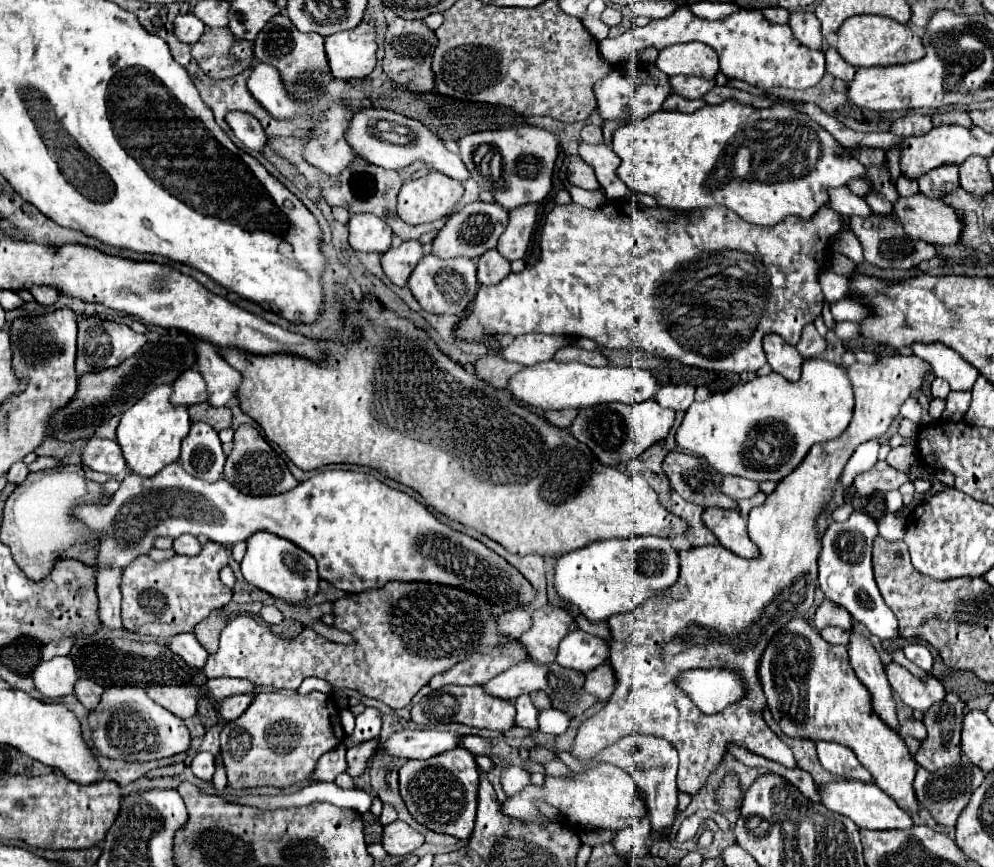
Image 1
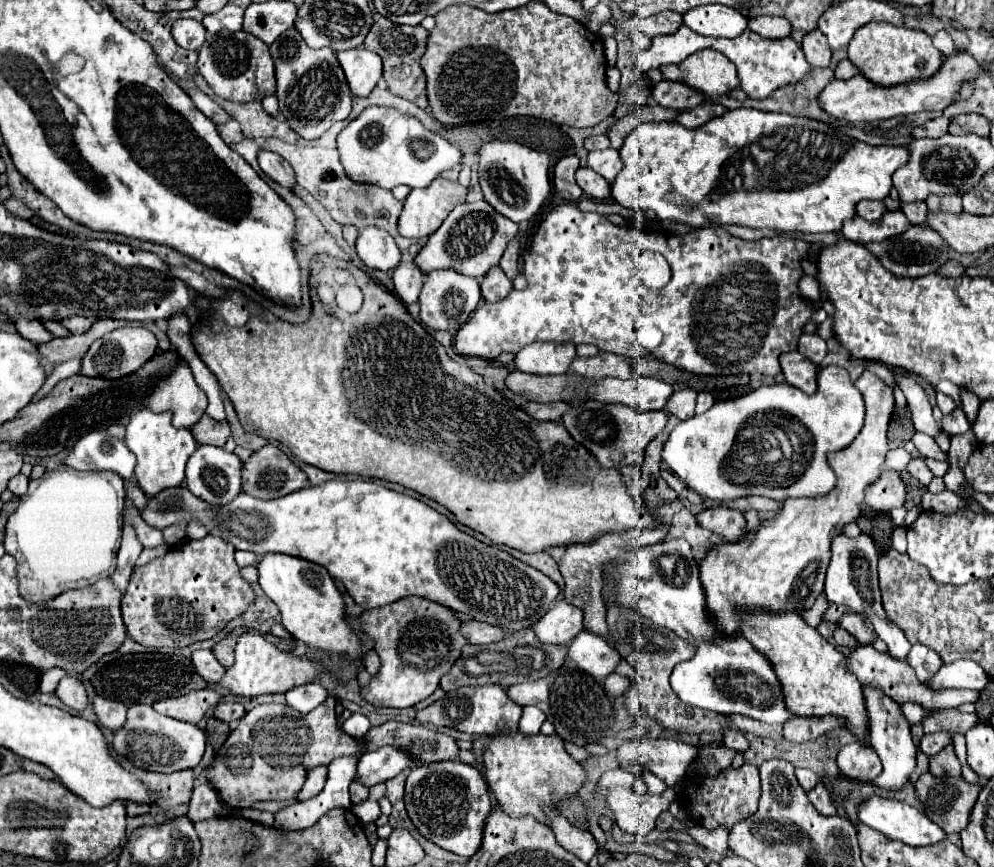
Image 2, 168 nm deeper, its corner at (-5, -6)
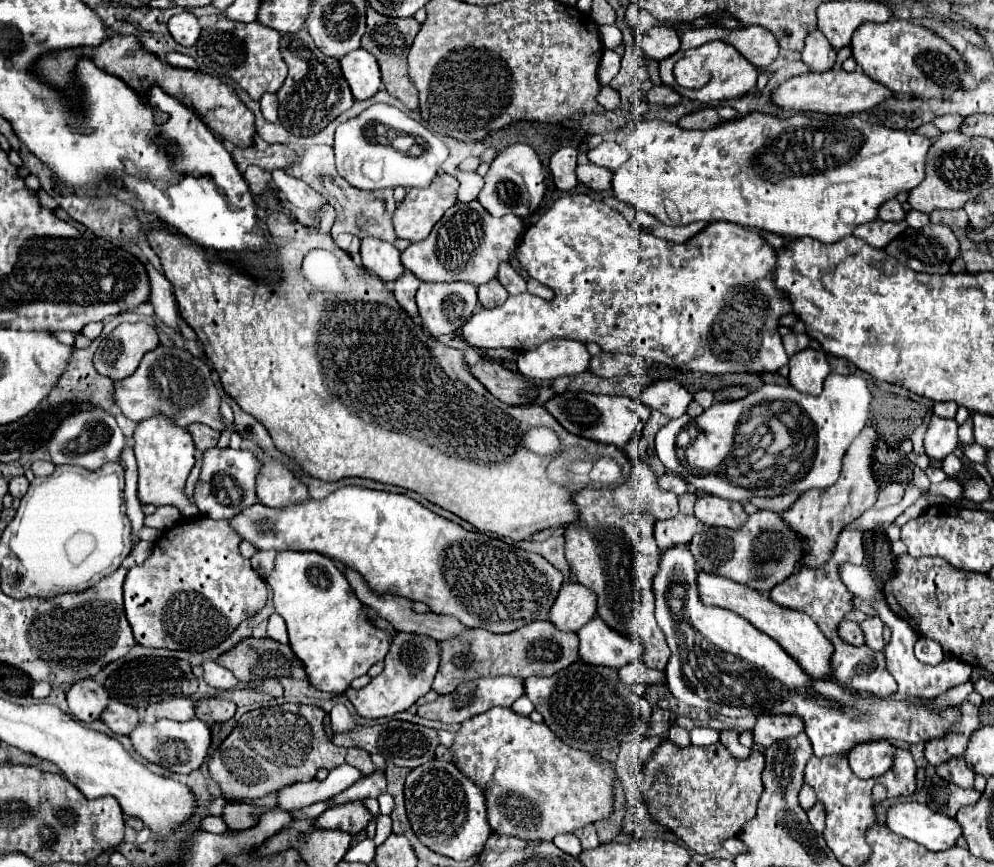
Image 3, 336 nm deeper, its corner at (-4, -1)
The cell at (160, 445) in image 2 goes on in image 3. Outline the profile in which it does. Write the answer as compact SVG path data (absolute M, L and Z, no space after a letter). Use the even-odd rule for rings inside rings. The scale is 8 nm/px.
M158 415L138 423L134 431L134 453L138 459L138 499L142 505L174 505L182 511L188 497L184 495L186 479L196 461L196 447L186 429L174 425L168 417Z

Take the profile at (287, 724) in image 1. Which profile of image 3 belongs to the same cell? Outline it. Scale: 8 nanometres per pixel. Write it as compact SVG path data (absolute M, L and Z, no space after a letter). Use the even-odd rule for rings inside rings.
M296 703L244 713L208 763L212 779L220 785L226 797L242 801L276 793L290 783L312 781L318 769L332 771L344 763L360 769L364 775L374 773L370 755L364 749L336 747L328 739L322 721L324 711L320 707Z

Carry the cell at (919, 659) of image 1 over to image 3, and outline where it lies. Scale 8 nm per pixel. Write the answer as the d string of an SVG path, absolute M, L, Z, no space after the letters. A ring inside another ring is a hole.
M918 639L914 645L914 653L916 653L918 661L930 663L930 665L938 665L944 659L942 647L932 639Z

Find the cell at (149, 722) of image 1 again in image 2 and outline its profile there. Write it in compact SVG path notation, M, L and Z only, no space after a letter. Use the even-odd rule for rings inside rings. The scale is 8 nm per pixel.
M133 704L127 710L127 722L113 732L113 748L131 760L137 768L153 772L177 772L195 768L205 752L205 734L195 724L187 724L155 712L149 704Z

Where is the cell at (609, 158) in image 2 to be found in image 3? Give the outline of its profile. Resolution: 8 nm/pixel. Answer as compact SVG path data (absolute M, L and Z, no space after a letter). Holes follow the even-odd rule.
M602 141L596 149L588 151L588 159L598 167L616 171L628 159L628 153L616 141Z

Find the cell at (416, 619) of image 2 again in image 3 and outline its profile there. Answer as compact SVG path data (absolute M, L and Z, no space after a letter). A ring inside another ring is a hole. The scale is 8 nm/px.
M396 633L390 651L384 659L384 671L374 677L364 689L354 693L346 693L346 697L356 707L356 713L364 719L378 719L378 717L392 717L400 711L406 711L414 705L422 695L426 695L432 687L432 679L438 669L438 645L430 637L418 637L414 633Z

